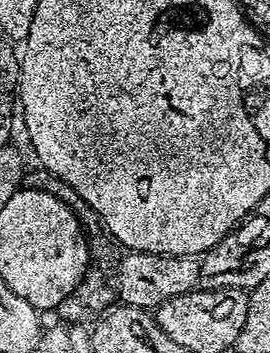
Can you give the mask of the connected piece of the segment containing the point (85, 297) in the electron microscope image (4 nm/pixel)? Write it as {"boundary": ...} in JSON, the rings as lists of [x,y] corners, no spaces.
{"boundary":[[[39,165],[34,168],[26,170],[24,177],[21,179],[21,187],[24,190],[51,193],[52,196],[58,197],[59,200],[63,201],[65,205],[72,209],[88,241],[89,258],[91,260],[90,267],[85,271],[84,277],[80,279],[79,285],[59,303],[55,309],[55,313],[67,325],[90,324],[93,320],[100,318],[101,315],[110,310],[117,299],[116,286],[110,279],[116,272],[119,258],[118,252],[115,253],[115,249],[117,250],[116,244],[112,241],[103,219],[99,217],[95,209],[91,209],[87,205],[87,201],[83,200],[71,185],[68,185],[62,178],[56,177],[55,174],[51,173],[45,167]]]}

